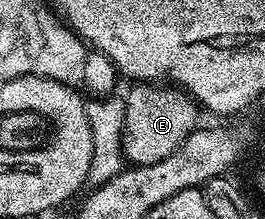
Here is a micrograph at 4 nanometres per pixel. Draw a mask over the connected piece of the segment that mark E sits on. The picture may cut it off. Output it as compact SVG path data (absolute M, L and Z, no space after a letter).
M136 84L133 87L129 94L123 95L125 102L125 120L122 123L121 134L123 161L133 166L158 164L158 160L166 160L166 156L170 156L198 129L198 122L196 122L198 106L189 95L176 88L167 88L162 84Z

